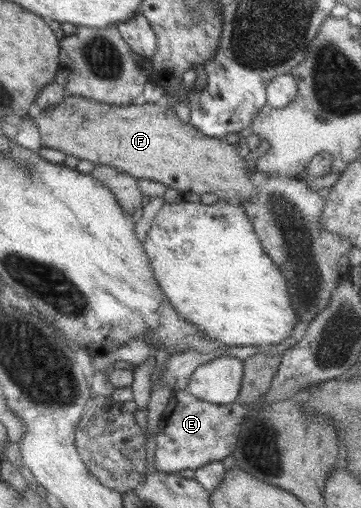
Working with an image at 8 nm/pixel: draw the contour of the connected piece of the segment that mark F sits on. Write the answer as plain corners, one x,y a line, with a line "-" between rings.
66,95
59,104
45,108
32,118
40,134
43,147
60,150
69,156
89,161
93,165
109,165
138,180
145,178
175,188
181,194
215,194
219,199
239,202
257,194
257,189
244,172
245,158
237,153
237,145
231,145
224,138
202,135
191,124
184,123
175,115
171,105
145,103
112,105
100,103
77,95

